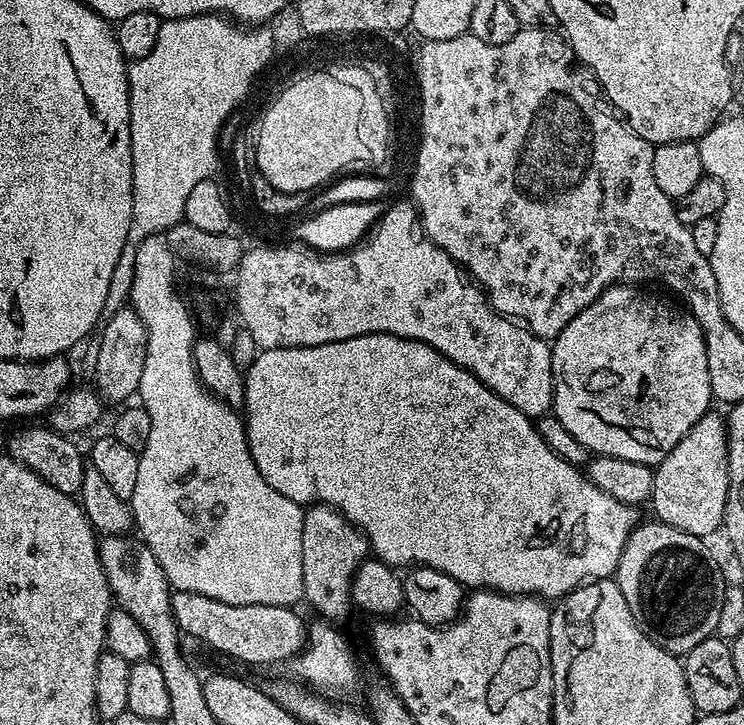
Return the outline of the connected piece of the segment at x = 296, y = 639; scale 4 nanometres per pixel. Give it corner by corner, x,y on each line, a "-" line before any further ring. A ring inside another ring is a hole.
173,591
172,610
177,626
185,637
193,636
201,640
208,648
229,656
232,660
241,660
244,664
280,664
291,661
306,643
306,620
291,607
282,606
230,606
230,602
218,602
218,598
206,598
200,594

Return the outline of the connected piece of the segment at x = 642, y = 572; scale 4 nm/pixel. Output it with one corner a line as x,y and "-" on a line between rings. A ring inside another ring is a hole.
641,523
626,542
614,579
622,590
622,598
626,598
626,606
630,606
640,629
668,652
683,654
694,650
698,642
715,633
726,579
724,580
724,572
720,569
719,562
712,557
711,550
704,545
707,543
701,537
686,534
669,524
651,523

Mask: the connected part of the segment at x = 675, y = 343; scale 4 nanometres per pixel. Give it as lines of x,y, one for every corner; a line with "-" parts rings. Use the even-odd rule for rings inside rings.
623,282
612,285
551,341
552,412
596,456
655,466
710,411
714,397
702,326
683,307
675,308
640,288

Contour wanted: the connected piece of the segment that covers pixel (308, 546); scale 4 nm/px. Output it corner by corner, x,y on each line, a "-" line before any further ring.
314,504
304,508
302,518
302,586
304,587
303,599
308,600
310,607
316,611
317,617
329,622
341,622
348,616
348,611
353,611
352,579
356,576
356,569
369,559
370,549
368,540
359,528
347,520
336,508
329,504

